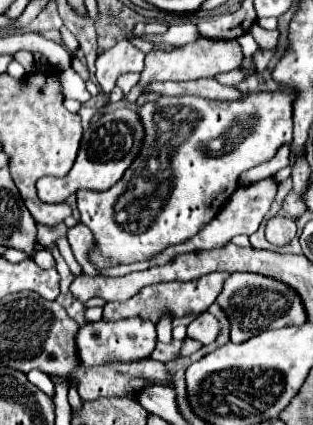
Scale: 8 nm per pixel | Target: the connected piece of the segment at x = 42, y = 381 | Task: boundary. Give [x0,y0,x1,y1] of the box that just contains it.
[30,369,54,399]

